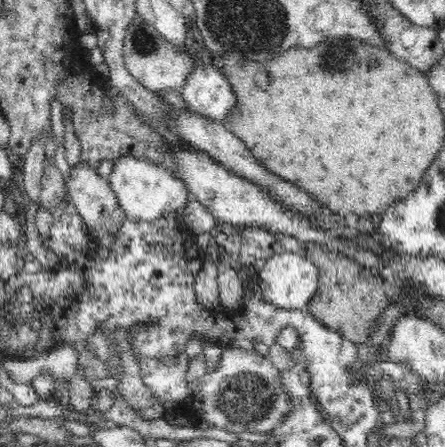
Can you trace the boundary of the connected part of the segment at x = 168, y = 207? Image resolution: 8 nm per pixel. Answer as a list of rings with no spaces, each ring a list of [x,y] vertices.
[[[135,156],[119,158],[113,164],[108,182],[117,195],[126,218],[133,221],[146,220],[153,223],[186,206],[190,198],[187,185],[169,169]]]

